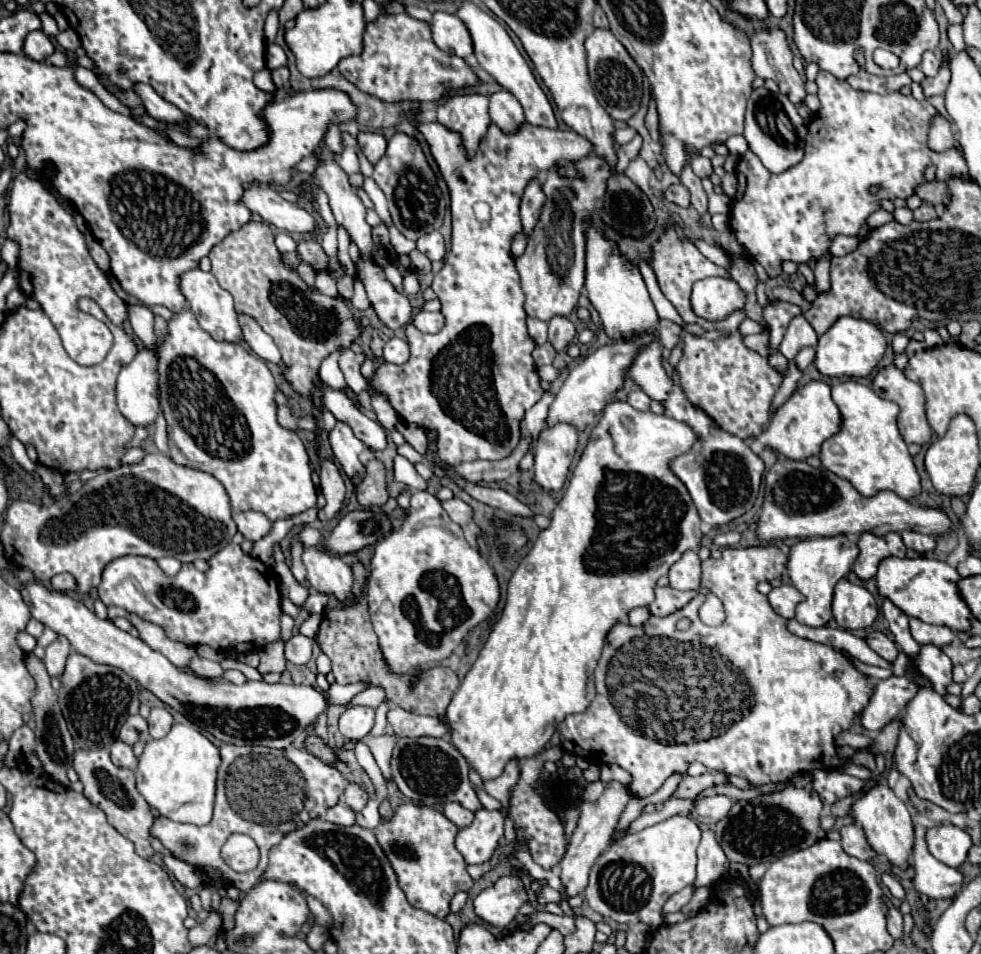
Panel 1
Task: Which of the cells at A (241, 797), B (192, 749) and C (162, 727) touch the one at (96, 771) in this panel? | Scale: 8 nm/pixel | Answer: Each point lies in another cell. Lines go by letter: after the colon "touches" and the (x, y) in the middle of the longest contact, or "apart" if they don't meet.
A: touches (152, 825)
B: touches (139, 791)
C: apart

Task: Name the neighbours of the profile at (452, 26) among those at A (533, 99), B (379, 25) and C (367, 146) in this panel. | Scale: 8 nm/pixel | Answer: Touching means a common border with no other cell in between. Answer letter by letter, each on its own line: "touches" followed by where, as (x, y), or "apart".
A: touches (468, 31)
B: touches (443, 49)
C: apart

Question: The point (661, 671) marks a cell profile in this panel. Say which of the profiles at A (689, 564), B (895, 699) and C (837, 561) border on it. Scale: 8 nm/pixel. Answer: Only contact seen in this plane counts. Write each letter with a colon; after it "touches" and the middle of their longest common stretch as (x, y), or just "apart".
A: touches (701, 572)
B: touches (866, 704)
C: touches (786, 565)

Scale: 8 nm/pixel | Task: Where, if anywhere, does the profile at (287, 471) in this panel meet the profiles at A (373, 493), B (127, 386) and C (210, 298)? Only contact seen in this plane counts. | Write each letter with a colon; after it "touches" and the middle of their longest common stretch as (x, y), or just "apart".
A: apart
B: touches (157, 367)
C: touches (209, 333)

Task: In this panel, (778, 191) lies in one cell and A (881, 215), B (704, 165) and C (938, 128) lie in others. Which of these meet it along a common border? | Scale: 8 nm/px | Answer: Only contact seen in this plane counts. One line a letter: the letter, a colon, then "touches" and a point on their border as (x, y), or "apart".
A: touches (870, 214)
B: apart
C: touches (933, 149)

